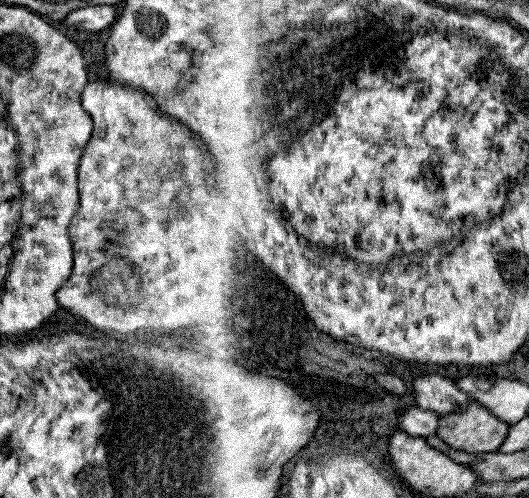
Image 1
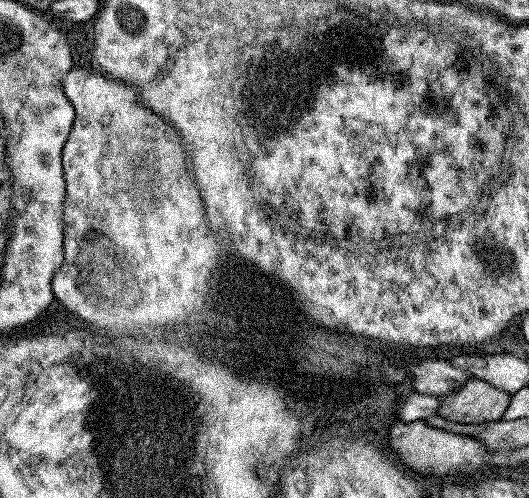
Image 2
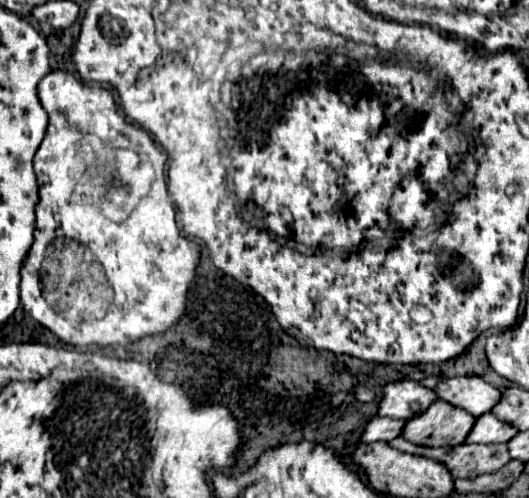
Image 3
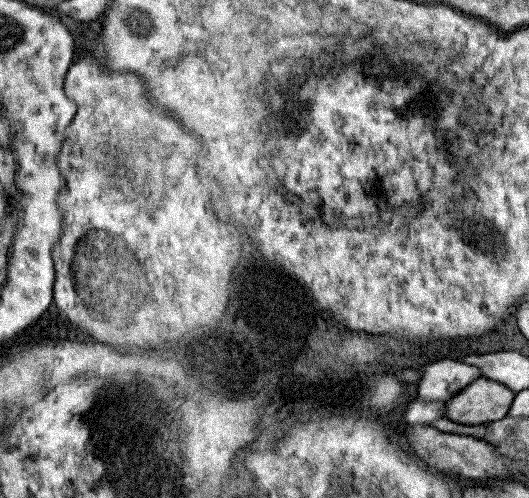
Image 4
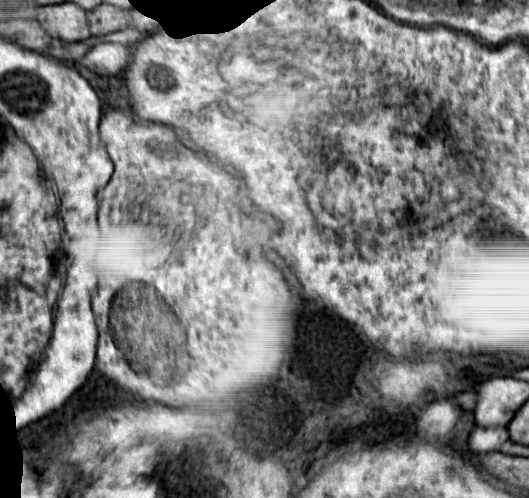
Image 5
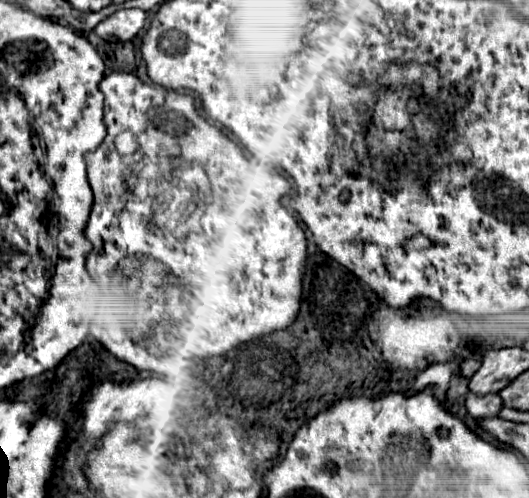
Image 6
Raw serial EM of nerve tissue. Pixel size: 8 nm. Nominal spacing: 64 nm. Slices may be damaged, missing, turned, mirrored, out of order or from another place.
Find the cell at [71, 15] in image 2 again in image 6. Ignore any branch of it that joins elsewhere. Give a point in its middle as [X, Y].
[125, 25]

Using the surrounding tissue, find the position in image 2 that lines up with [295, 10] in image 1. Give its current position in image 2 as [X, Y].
[266, 12]

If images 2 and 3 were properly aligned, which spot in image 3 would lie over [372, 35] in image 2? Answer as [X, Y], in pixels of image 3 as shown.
[349, 54]

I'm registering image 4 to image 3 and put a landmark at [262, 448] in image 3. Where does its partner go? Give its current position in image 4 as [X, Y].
[302, 433]

